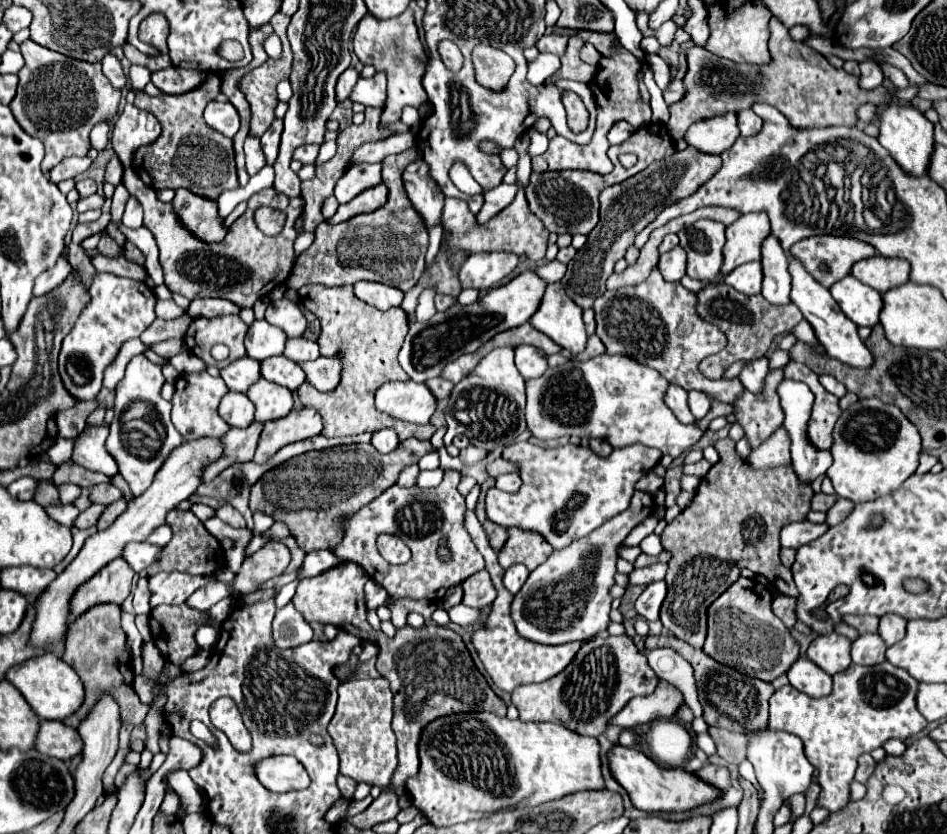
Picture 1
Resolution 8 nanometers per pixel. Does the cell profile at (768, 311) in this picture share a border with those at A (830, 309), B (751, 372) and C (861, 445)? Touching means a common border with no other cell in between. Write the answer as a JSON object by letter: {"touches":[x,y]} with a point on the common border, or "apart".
{"A":{"touches":[798,308]},"B":{"touches":[757,358]},"C":"apart"}

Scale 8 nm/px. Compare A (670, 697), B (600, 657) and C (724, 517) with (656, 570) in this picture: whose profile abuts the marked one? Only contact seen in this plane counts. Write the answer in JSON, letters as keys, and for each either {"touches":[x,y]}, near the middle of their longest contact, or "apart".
{"A":"apart","B":"apart","C":{"touches":[666,571]}}

